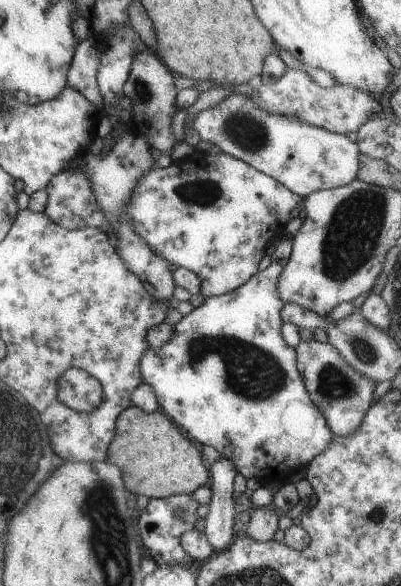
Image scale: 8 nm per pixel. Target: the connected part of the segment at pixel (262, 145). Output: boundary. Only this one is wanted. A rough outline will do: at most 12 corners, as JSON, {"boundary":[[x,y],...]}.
{"boundary":[[231,93],[199,111],[201,141],[302,198],[356,178],[343,134]]}

